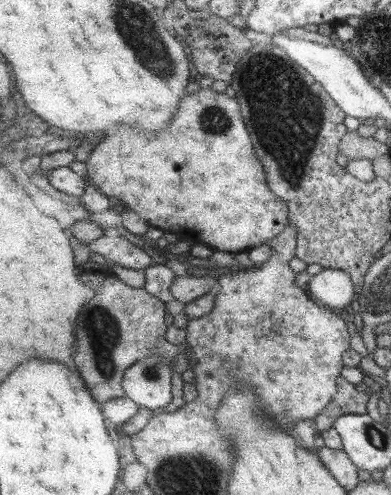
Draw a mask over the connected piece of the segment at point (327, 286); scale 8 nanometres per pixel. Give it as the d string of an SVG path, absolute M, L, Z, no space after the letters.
M323 269L310 278L308 287L312 298L340 312L354 302L356 294L352 277L340 269Z

